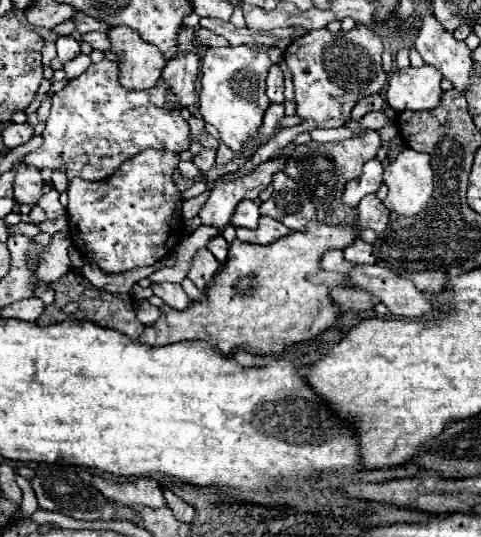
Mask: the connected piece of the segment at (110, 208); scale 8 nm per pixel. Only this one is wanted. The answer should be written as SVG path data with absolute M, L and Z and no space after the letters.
M143 150L139 156L133 156L115 172L115 176L99 182L87 180L71 180L69 182L69 234L77 250L85 260L95 262L101 270L109 274L127 272L141 266L153 266L161 258L169 256L177 246L179 236L179 212L181 212L181 196L173 184L173 170L179 164L179 154L163 152L163 150Z

